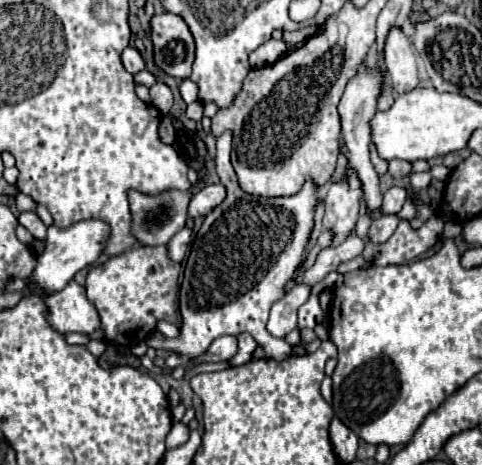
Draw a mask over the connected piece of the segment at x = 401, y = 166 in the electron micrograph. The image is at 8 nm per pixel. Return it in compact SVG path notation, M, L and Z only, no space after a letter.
M393 159L393 161L389 163L389 173L391 173L395 179L407 177L407 175L411 175L411 163L409 163L409 161L403 161L403 159Z

